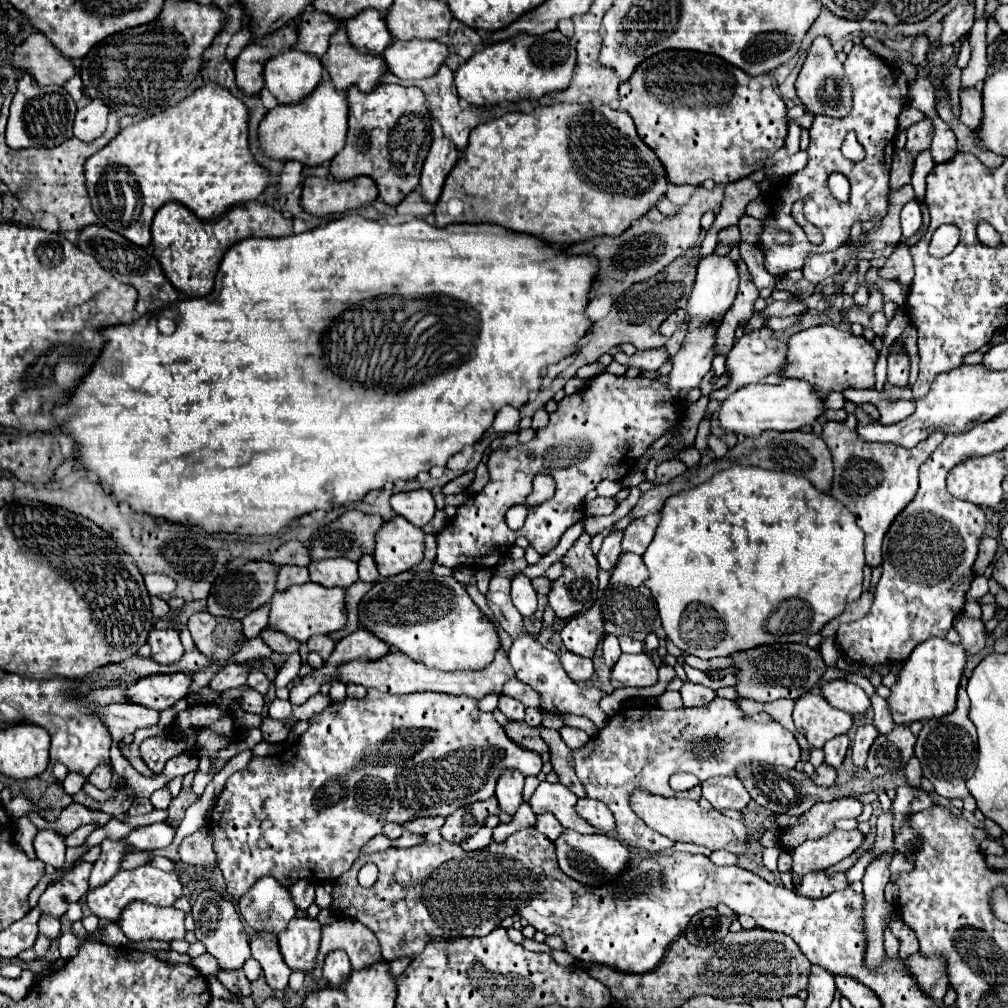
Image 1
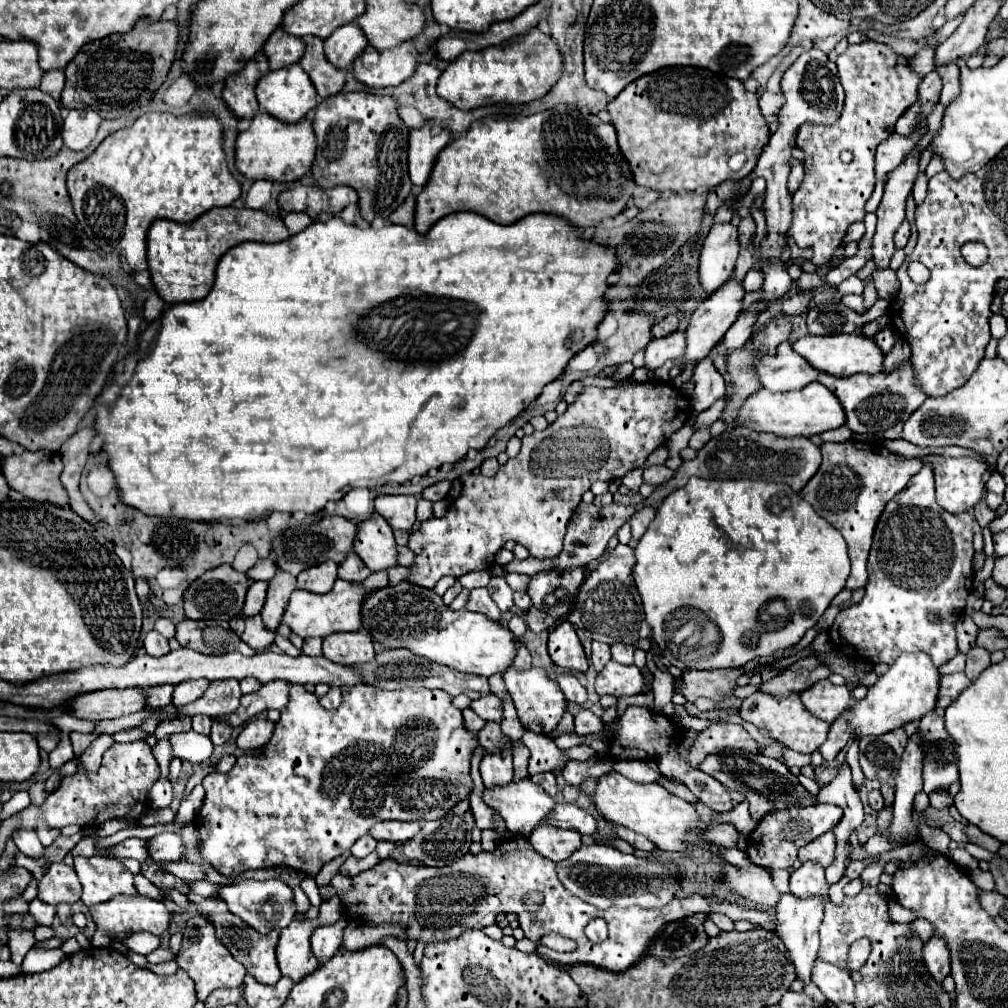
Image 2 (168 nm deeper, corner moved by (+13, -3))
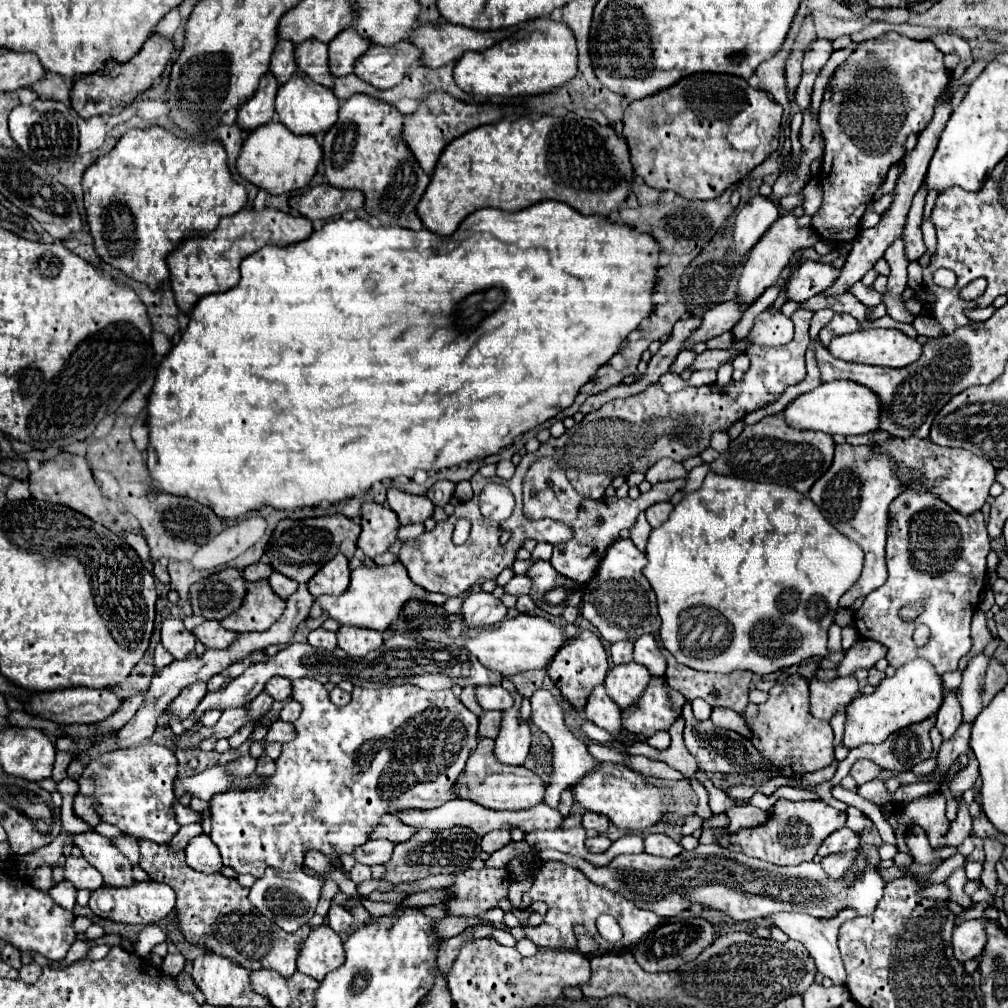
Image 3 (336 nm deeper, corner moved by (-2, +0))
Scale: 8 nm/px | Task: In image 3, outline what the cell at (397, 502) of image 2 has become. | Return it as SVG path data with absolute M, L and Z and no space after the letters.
M396 488L388 490L388 506L398 514L400 524L424 522L434 510L434 504L426 496L414 496Z

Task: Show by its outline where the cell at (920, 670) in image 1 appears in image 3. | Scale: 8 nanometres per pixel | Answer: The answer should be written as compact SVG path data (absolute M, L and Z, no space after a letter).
M914 660L912 664L898 668L892 678L884 678L870 696L860 694L848 704L842 744L846 748L856 748L868 742L880 744L892 732L934 716L942 704L942 698L942 678L936 676L932 664L926 664L926 660Z

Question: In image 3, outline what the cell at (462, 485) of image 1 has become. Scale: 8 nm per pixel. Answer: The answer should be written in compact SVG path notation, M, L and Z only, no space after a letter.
M438 480L438 482L434 482L434 486L426 492L426 496L432 500L432 504L434 504L434 506L444 508L444 506L448 506L450 498L454 496L454 486L456 486L454 482Z

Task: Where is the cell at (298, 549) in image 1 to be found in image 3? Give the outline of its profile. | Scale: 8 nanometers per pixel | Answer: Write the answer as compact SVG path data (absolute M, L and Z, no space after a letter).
M254 562L242 570L244 580L260 580L260 578L268 578L270 574L272 574L272 568L268 568L266 562Z

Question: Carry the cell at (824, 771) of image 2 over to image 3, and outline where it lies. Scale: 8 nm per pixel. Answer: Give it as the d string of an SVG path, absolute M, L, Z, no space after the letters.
M858 760L858 762L854 762L850 776L854 776L858 786L862 786L862 784L878 778L880 772L882 772L882 768L878 768L878 764L874 764L872 760Z

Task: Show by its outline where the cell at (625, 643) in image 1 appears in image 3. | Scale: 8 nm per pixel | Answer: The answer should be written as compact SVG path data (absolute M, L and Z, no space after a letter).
M650 634L640 636L640 640L636 640L634 662L642 664L652 676L664 676L664 672L666 672L666 660L664 660L654 636L650 636Z

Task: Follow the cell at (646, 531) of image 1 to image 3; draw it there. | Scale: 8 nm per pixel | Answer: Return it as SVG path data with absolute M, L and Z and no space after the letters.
M660 502L660 504L654 504L652 508L648 508L648 510L646 510L646 518L648 518L650 526L652 526L652 528L658 528L658 526L670 516L672 508L674 508L674 506L672 506L670 502Z

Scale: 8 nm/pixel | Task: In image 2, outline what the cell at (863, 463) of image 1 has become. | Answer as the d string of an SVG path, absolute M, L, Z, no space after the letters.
M845 441L845 443L823 443L823 463L813 479L803 489L803 499L825 517L833 527L841 531L849 545L851 575L847 579L849 589L865 587L867 583L867 555L873 539L873 531L885 505L909 483L909 479L921 469L919 457L903 457L891 453L879 443Z

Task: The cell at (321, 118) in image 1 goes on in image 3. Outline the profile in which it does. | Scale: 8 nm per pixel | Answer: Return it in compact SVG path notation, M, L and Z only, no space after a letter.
M270 122L250 132L246 142L242 144L236 168L242 178L246 178L260 190L266 190L268 194L284 194L310 184L320 160L322 146L314 136L296 136L284 124Z

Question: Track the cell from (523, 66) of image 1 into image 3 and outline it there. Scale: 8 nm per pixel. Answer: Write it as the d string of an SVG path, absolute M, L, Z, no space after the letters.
M540 18L484 52L464 52L454 68L454 80L464 92L482 98L536 96L572 80L576 74L576 60L576 40L568 24Z

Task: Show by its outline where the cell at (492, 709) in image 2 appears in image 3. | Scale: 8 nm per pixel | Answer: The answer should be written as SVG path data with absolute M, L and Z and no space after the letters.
M476 686L476 700L484 710L506 710L512 706L512 696L502 686Z

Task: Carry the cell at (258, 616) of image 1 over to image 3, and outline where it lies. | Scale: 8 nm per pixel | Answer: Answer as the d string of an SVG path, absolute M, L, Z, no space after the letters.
M272 572L272 576L268 578L270 580L270 584L272 584L272 590L280 596L280 598L290 598L296 590L298 590L298 582L296 580L290 580L290 578L286 578L284 574L280 574L280 572Z

